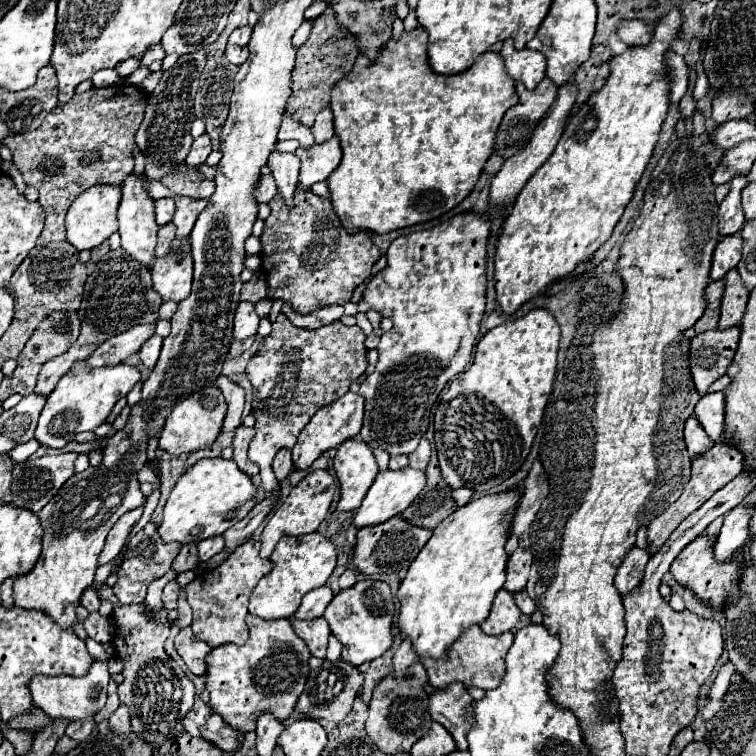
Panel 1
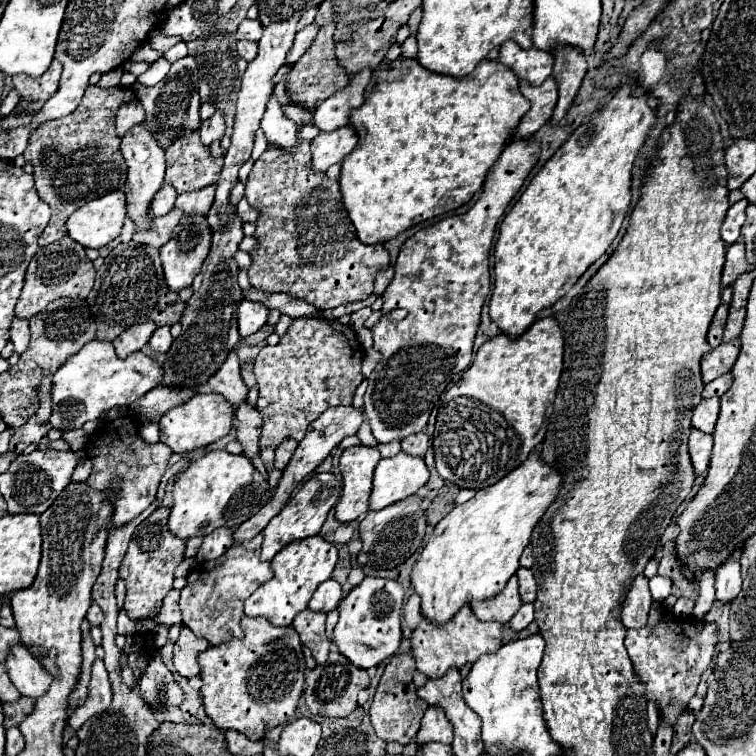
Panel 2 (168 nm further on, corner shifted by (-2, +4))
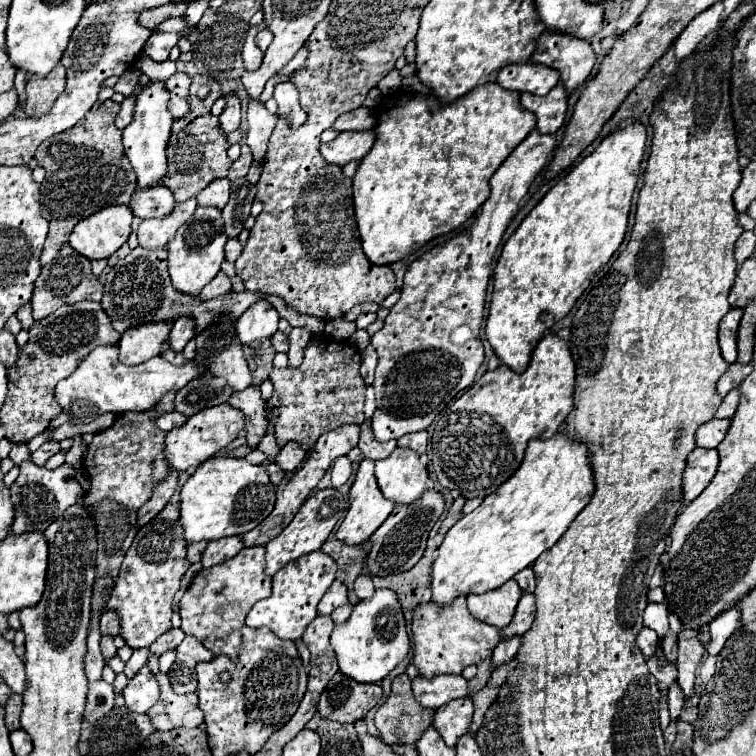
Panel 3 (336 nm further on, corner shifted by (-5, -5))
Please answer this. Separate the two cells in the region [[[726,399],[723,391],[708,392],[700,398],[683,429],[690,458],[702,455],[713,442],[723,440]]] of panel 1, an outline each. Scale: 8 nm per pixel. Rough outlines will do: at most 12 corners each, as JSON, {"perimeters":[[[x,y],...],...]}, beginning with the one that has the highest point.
{"perimeters":[[[723,391],[700,398],[694,416],[712,442],[723,440]],[[694,414],[686,420],[683,438],[690,458],[713,445]]]}

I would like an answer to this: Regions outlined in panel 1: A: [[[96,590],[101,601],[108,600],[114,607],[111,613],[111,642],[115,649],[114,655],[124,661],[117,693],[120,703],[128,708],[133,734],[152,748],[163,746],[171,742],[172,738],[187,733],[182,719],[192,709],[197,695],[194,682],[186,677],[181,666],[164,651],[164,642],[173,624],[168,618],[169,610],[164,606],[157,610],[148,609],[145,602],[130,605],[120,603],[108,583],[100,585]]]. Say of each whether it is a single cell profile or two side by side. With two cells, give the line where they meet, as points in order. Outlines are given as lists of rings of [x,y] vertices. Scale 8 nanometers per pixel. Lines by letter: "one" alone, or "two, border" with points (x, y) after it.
A: one

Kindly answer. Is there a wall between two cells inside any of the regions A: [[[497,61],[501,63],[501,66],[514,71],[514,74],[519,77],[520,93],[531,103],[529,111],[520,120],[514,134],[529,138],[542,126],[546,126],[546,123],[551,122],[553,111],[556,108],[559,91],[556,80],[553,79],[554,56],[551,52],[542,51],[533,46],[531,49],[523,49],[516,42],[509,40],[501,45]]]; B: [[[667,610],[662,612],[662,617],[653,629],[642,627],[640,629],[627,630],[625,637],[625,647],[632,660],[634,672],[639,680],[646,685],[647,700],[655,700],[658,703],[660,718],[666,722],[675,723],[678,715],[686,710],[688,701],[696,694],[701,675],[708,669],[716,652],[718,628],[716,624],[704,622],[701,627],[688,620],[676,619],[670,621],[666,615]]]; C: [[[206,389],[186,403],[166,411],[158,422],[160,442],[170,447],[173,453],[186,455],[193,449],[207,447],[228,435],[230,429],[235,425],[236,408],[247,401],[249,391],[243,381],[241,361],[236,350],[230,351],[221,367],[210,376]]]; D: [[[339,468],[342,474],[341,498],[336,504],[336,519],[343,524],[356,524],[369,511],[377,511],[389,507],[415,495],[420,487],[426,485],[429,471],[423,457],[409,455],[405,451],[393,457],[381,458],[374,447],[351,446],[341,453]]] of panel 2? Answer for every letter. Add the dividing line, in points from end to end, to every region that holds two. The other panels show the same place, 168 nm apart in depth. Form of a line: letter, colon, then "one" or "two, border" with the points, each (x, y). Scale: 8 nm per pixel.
A: two, border (552, 76), (548, 76), (539, 85), (532, 84), (524, 79), (519, 80)
B: one
C: two, border (206, 390), (221, 394), (235, 408)
D: two, border (381, 458), (375, 464), (372, 473), (371, 493), (368, 500), (371, 509)

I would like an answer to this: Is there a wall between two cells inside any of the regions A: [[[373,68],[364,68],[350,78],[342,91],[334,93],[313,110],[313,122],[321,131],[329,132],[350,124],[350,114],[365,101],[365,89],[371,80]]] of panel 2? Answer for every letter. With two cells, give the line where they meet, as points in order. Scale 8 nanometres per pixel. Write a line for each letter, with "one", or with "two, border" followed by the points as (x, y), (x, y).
A: one

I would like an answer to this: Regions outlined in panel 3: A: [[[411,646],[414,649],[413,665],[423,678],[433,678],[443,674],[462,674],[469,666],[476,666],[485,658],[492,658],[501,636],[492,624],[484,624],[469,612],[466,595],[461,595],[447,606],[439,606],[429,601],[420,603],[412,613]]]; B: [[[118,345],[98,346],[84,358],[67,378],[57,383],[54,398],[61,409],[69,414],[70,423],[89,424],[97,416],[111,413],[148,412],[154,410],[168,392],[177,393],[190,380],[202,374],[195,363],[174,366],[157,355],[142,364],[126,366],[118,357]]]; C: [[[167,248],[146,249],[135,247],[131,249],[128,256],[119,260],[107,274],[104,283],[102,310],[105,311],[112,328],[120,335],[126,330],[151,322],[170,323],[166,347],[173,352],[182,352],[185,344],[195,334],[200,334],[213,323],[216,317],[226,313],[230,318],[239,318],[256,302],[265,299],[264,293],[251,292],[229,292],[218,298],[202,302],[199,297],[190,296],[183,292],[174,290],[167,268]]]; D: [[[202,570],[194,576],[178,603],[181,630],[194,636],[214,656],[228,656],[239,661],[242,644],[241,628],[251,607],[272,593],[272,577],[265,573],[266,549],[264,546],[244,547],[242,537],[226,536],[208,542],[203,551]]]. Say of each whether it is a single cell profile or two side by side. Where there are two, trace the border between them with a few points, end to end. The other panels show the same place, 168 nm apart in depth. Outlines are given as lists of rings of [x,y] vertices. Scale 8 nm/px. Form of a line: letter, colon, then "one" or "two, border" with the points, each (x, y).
A: one
B: one
C: two, border (170, 323), (178, 316), (188, 315), (192, 319), (193, 331), (195, 333)
D: two, border (243, 546), (235, 555), (221, 563), (202, 568)

